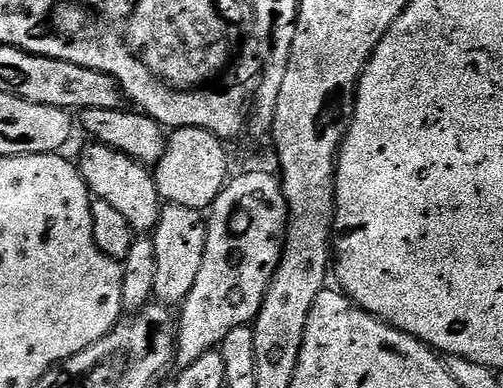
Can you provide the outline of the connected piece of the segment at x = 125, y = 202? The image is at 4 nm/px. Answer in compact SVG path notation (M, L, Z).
M87 143L83 149L83 161L78 162L79 173L85 179L87 188L98 200L109 203L120 215L125 215L125 223L137 235L147 235L159 221L161 202L154 172L148 166L134 161L129 155L108 145Z

